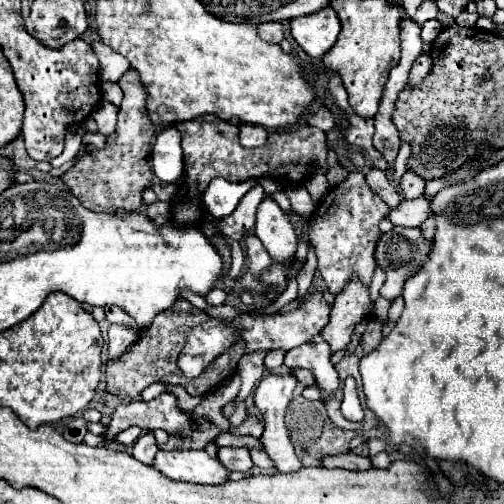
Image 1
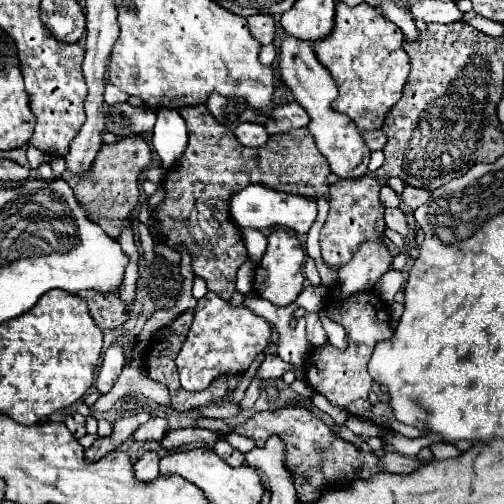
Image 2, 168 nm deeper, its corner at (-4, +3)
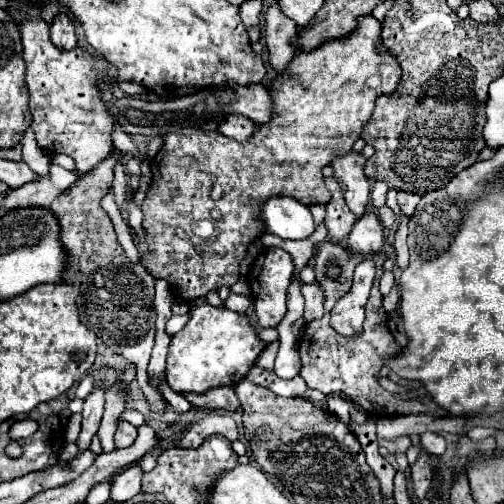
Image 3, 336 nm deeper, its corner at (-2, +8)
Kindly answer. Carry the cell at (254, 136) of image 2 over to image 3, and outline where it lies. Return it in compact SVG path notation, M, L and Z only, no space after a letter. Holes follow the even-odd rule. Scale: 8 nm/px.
M226 116L222 120L222 124L218 126L218 130L224 136L230 136L238 142L248 140L254 134L254 128L256 128L256 124L252 120L246 120L246 116Z

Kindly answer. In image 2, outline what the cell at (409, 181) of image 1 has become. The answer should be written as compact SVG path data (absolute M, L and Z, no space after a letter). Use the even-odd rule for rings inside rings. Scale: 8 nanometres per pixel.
M404 187L404 193L400 195L402 197L402 201L414 211L414 209L418 209L420 205L424 205L426 201L428 201L428 191L424 191L424 189L416 189L416 187Z

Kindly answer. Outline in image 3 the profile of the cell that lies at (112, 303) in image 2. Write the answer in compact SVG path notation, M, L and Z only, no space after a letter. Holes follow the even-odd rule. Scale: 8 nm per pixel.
M112 150L108 158L86 172L72 188L64 190L52 204L50 210L56 214L62 226L62 244L70 254L64 282L80 288L78 312L80 322L104 340L108 348L122 354L128 362L136 364L136 378L144 390L152 410L164 410L164 398L158 390L148 384L148 362L154 346L154 278L142 264L130 264L122 246L116 240L114 226L100 200L108 194L114 180L114 166L120 164L124 154Z

